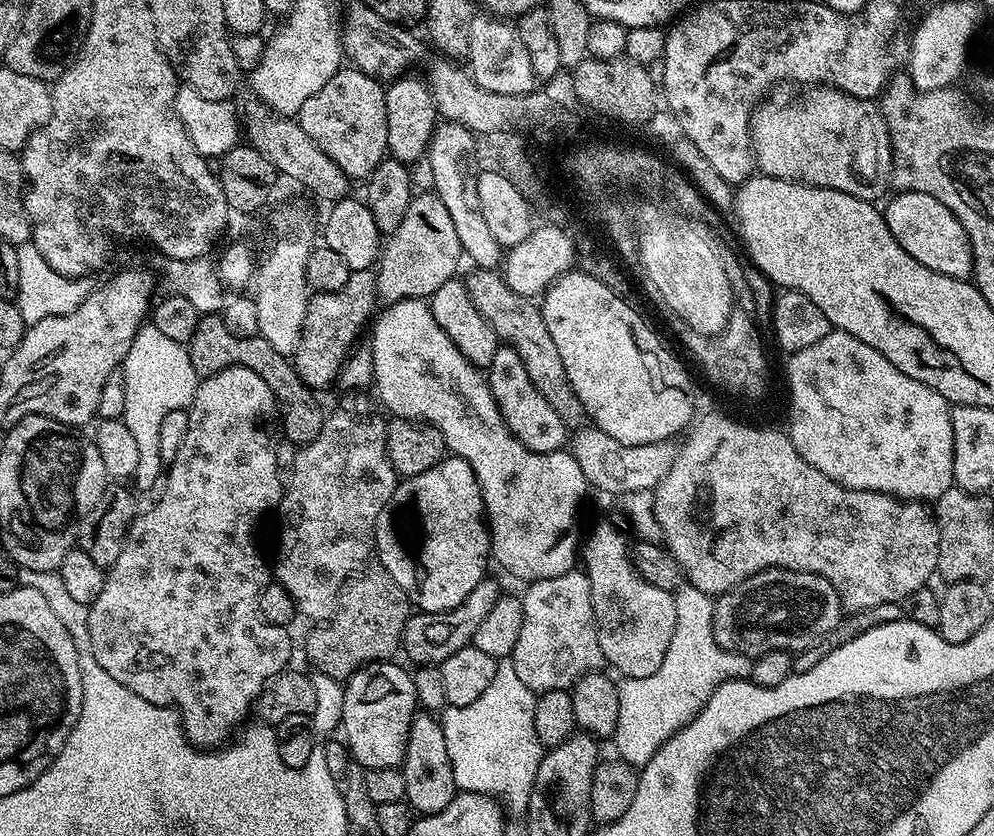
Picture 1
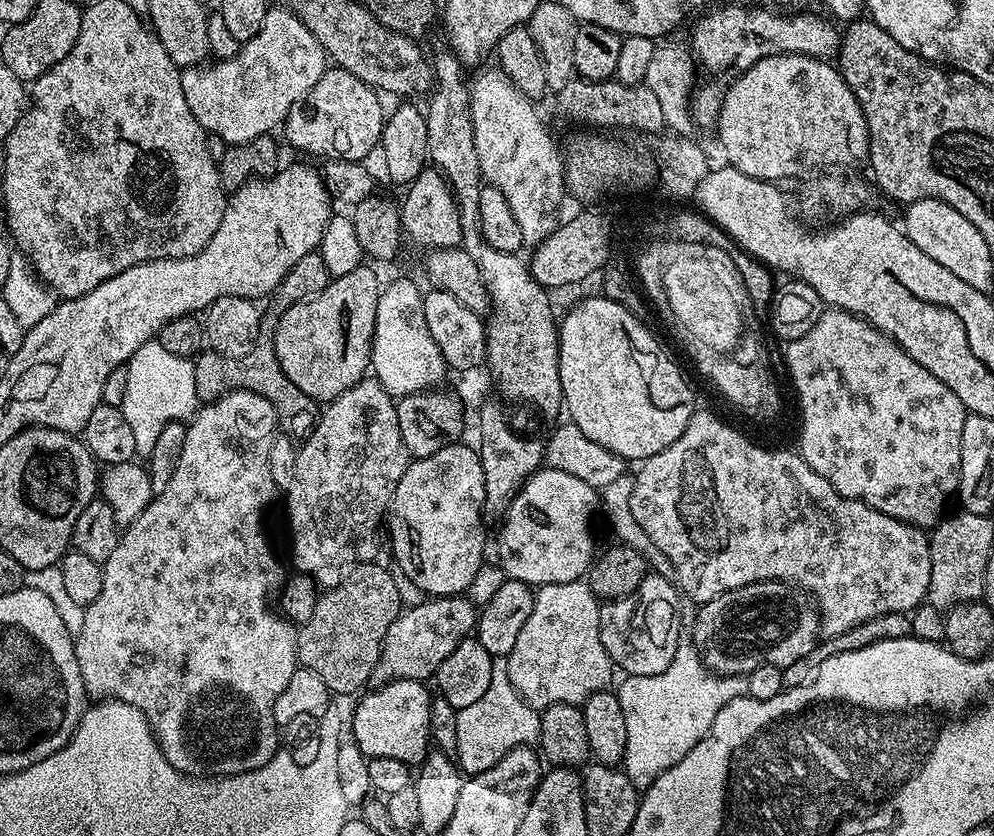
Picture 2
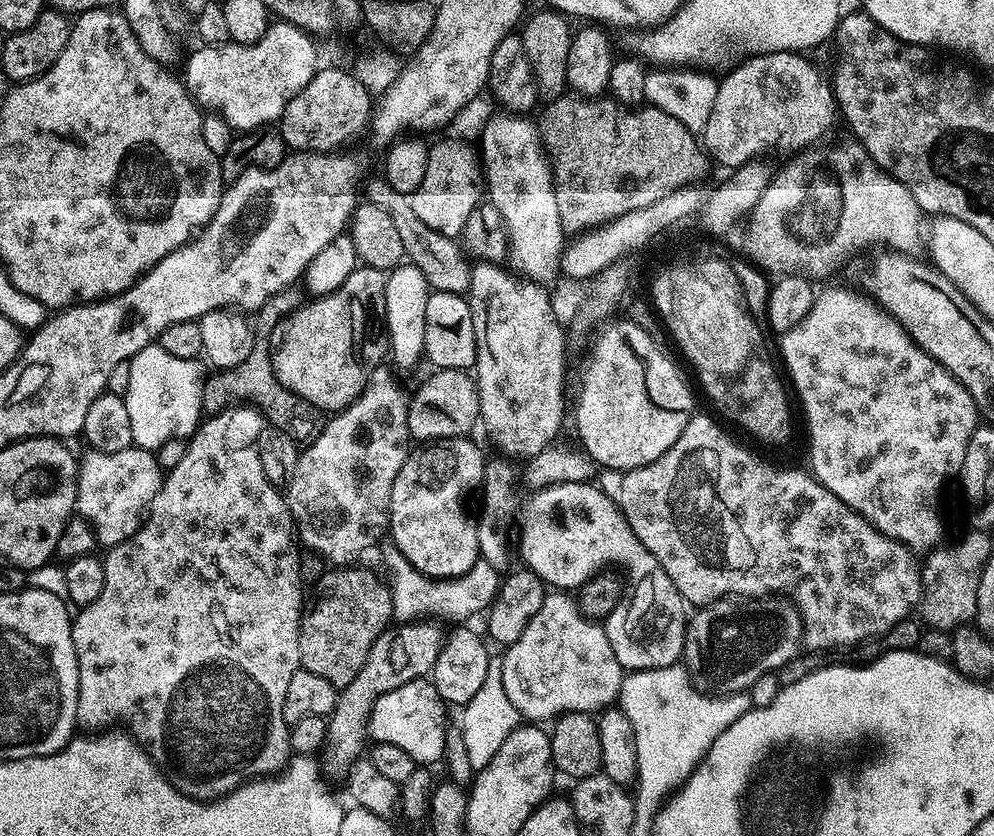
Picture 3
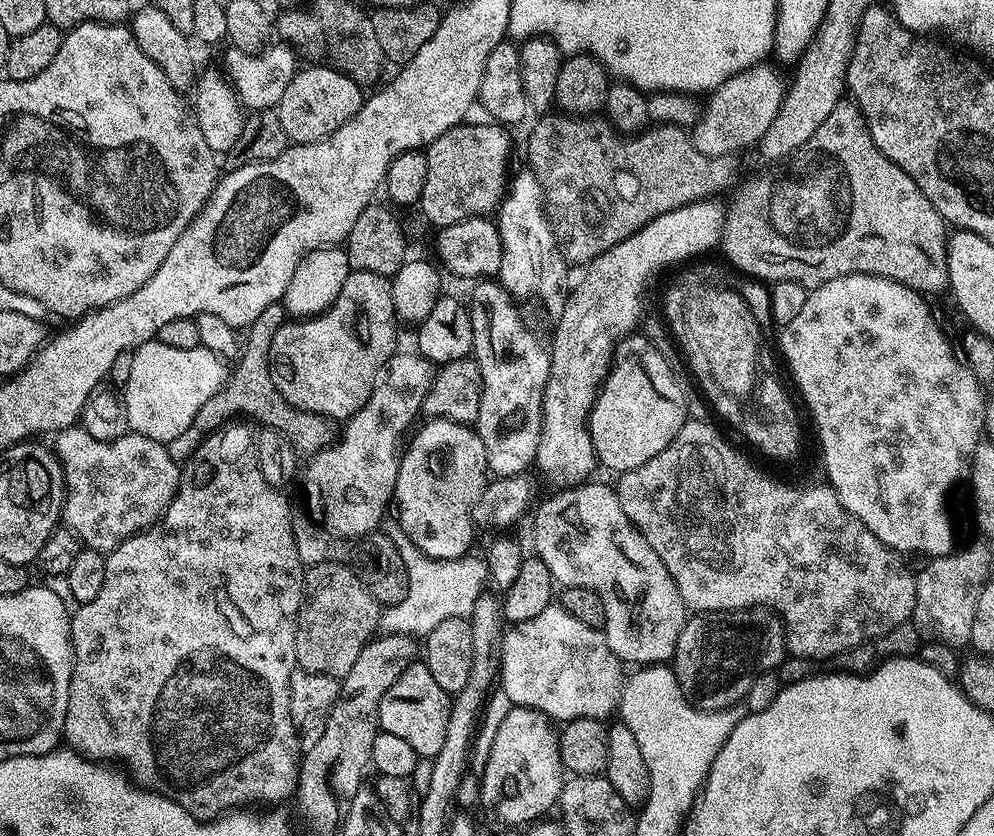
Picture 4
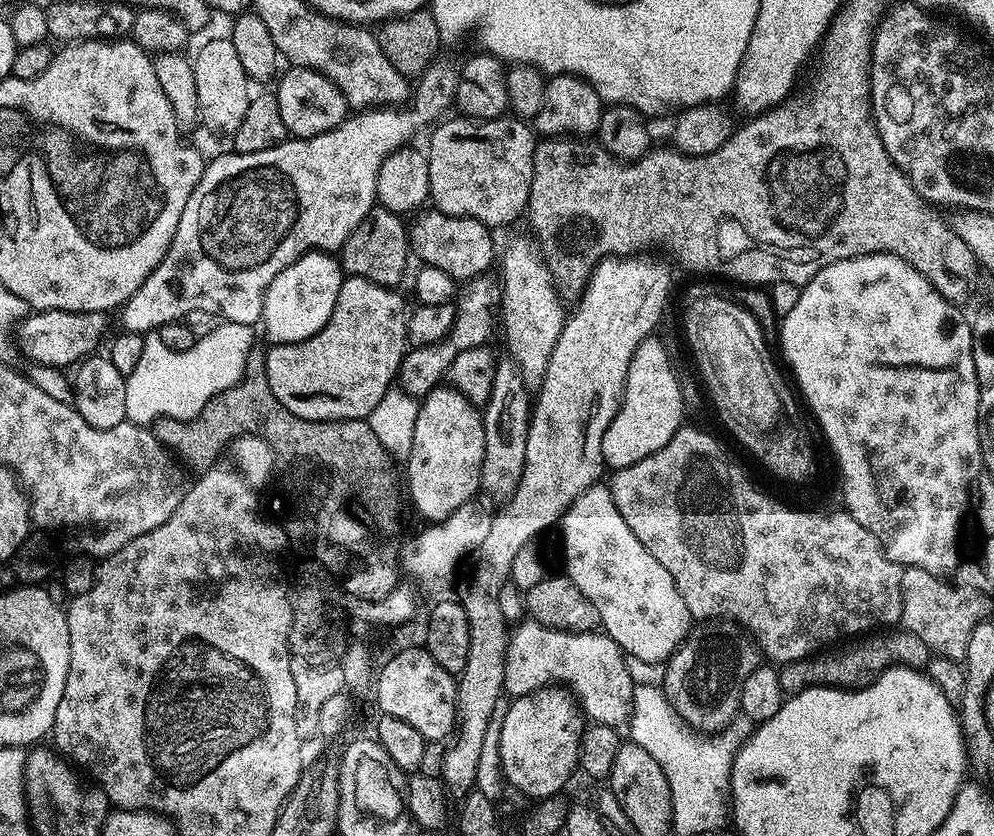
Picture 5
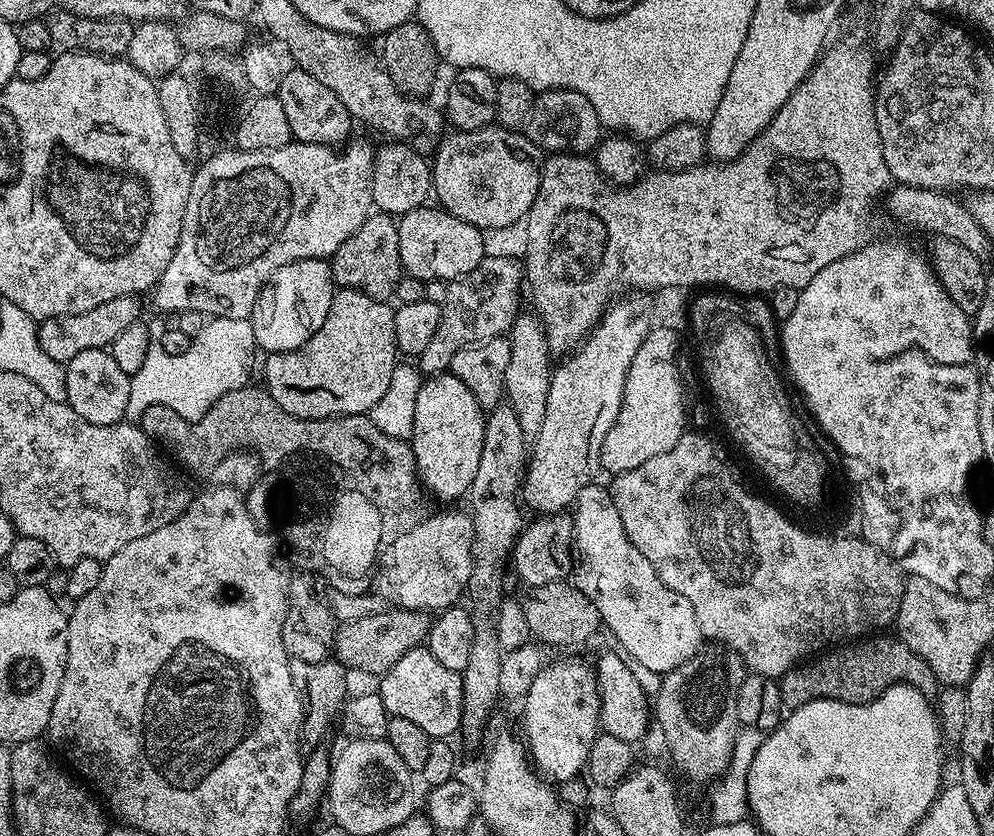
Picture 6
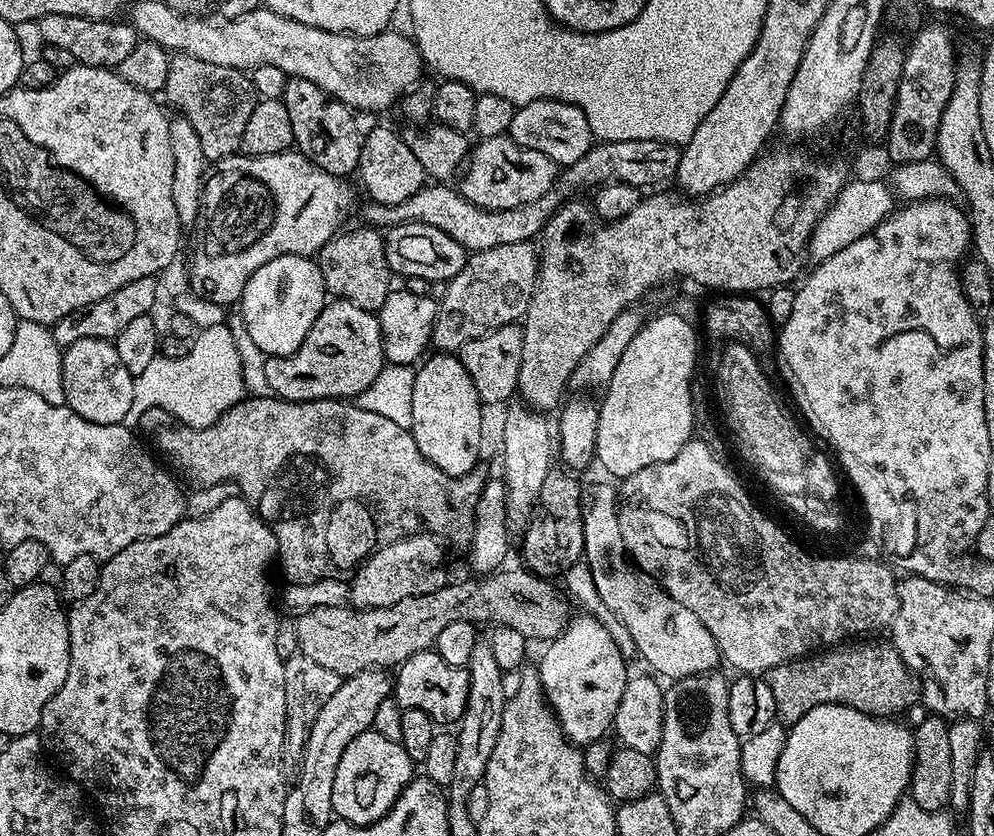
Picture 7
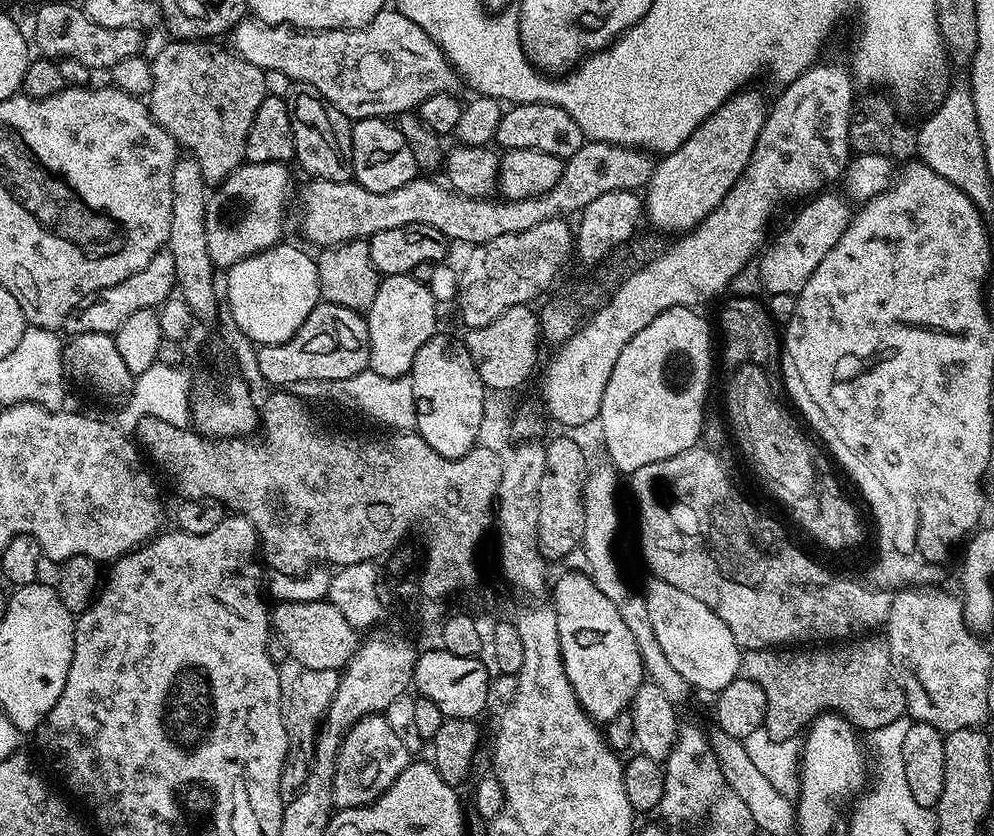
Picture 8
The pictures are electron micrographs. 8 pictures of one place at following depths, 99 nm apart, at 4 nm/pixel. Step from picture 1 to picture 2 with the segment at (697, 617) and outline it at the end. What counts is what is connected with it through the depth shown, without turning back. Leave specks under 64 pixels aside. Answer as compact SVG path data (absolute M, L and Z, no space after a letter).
M682 642L677 646L674 662L670 662L670 666L662 670L662 674L625 675L623 679L620 688L618 687L622 714L626 714L626 746L624 747L622 770L638 790L649 788L666 769L684 758L710 730L722 706L726 706L734 698L748 695L747 676L717 676L700 660L696 647L691 642Z

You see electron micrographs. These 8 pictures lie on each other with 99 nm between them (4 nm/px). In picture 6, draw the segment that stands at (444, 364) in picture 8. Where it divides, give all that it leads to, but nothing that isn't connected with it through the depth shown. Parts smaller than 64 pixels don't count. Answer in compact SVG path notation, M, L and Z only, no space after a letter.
M451 371L439 372L437 376L427 377L418 390L414 405L414 426L410 445L416 459L416 471L423 487L433 492L440 500L456 500L467 493L474 482L474 474L478 474L478 458L482 458L482 438L484 437L485 409L474 402L474 394Z

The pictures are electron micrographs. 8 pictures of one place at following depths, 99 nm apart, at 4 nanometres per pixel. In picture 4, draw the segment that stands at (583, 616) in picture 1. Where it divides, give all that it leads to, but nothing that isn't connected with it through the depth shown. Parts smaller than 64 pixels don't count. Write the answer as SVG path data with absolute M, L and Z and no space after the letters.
M553 602L546 610L542 610L542 614L521 624L512 624L505 631L504 640L500 643L498 680L512 705L536 708L553 721L567 722L578 718L604 720L611 712L613 715L617 711L620 702L626 679L626 672L620 668L623 668L622 662L614 650L610 650L607 635L601 629L586 626L586 622L578 622L574 614L566 614L559 603Z

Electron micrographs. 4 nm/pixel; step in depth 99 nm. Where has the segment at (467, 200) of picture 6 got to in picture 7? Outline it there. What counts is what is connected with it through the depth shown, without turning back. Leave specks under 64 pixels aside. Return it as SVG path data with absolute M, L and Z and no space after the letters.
M506 134L480 140L477 145L471 149L470 163L463 169L458 191L480 208L491 212L510 210L536 201L555 187L558 166L548 155L526 150L526 146L518 146Z

